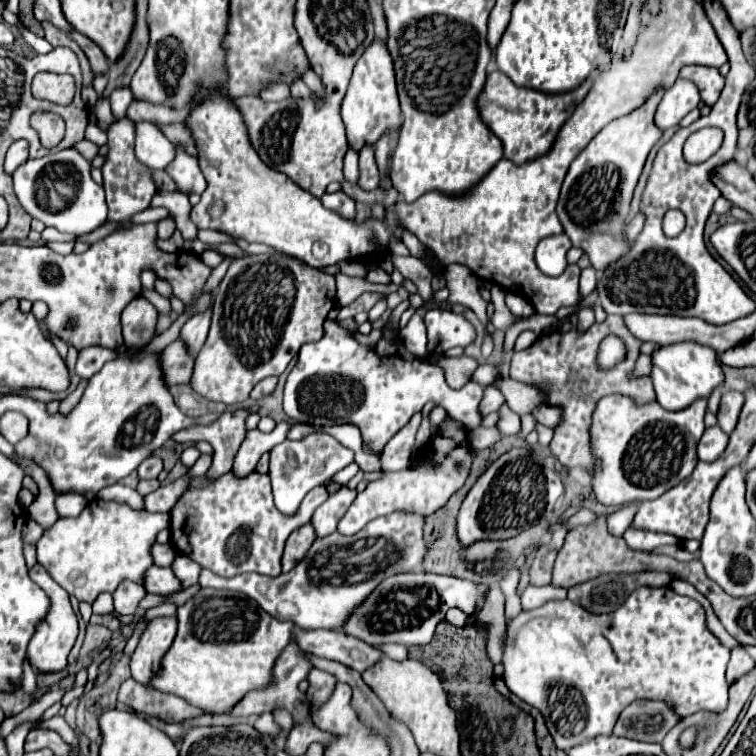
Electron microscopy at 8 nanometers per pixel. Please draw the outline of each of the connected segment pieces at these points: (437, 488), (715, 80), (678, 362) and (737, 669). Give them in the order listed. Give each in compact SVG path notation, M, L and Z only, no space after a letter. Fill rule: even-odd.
M455 425L451 427L439 427L439 431L433 435L433 441L423 449L423 455L435 463L435 469L419 469L419 467L409 467L399 473L385 473L383 479L371 481L363 493L357 493L355 501L339 521L339 529L343 535L353 535L359 529L363 529L369 521L389 515L397 509L405 511L415 511L423 515L431 515L437 511L445 501L465 483L469 475L469 465L471 465L471 447L467 443L467 433L463 429L457 429ZM461 463L463 467L457 469L455 465Z
M685 65L685 69L681 69L679 77L691 79L699 91L701 91L701 101L705 105L715 105L715 101L721 95L721 89L725 85L725 79L721 77L719 69L715 67L703 67L703 65Z
M677 343L677 345L665 345L657 349L653 353L651 379L657 393L657 401L667 411L687 409L693 401L701 397L709 399L713 389L725 383L725 375L721 371L721 363L717 361L717 353L697 343Z
M741 649L731 650L731 657L726 670L726 680L729 685L733 685L739 677L743 677L745 673L749 673L755 667L755 661Z

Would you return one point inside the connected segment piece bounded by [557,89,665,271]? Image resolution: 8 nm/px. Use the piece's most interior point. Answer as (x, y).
(606, 172)

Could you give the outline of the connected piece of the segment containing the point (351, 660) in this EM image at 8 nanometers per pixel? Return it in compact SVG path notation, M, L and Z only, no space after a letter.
M295 629L293 633L303 651L323 659L339 661L355 671L365 671L373 667L377 661L381 661L383 657L383 653L375 645L357 641L355 637L349 637L347 633L341 633L341 631Z

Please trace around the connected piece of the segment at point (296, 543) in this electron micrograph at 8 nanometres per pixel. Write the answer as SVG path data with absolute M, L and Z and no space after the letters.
M311 523L293 531L287 539L285 553L283 553L283 571L291 571L297 565L297 561L301 561L301 557L305 557L305 553L313 545L313 541L315 541L315 531L313 531Z

